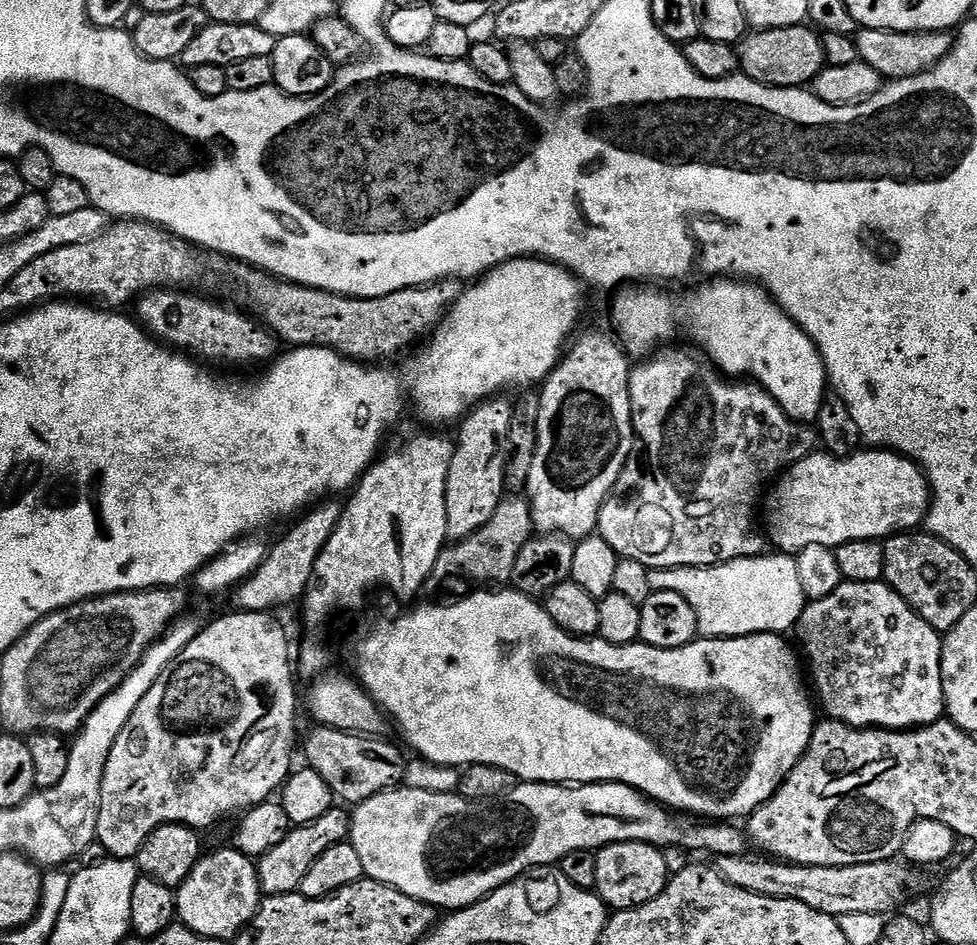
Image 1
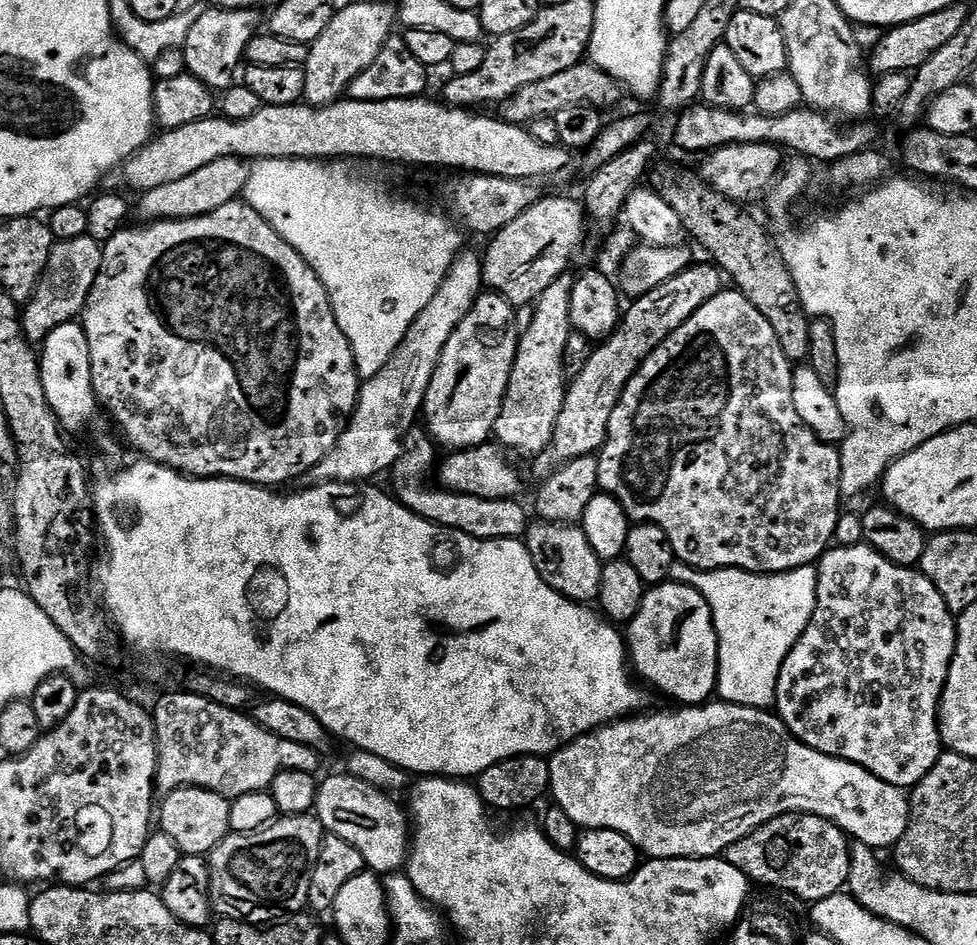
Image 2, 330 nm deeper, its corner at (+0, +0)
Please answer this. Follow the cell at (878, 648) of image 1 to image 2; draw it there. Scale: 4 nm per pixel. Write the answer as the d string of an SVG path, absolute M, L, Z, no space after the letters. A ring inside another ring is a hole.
M867 543L850 545L848 547L832 546L818 561L818 590L814 614L806 626L806 630L798 638L798 642L786 654L786 662L782 662L778 682L776 683L775 715L788 727L789 732L801 740L806 746L818 750L836 760L845 760L851 764L862 766L870 774L882 778L882 782L890 782L896 788L911 790L928 771L938 762L942 755L940 738L940 696L944 692L944 683L950 670L952 655L956 649L957 617L942 602L942 594L934 590L934 586L924 577L923 572L915 567L903 568L890 562L885 556L879 556Z

